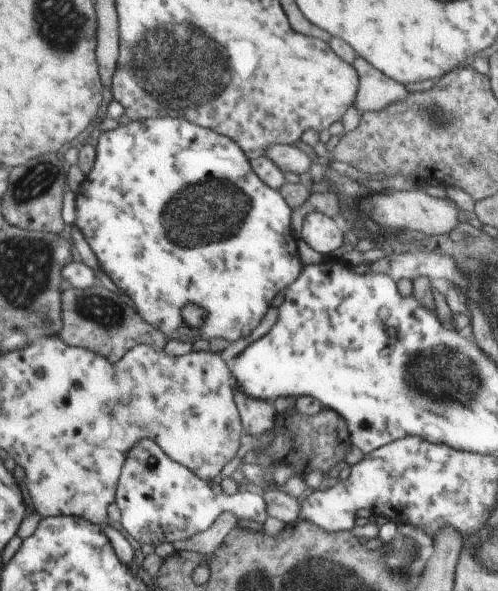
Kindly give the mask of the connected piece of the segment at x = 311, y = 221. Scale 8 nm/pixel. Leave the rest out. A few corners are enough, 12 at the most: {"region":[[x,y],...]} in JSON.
{"region":[[305,213],[299,239],[322,256],[342,246],[328,216]]}

